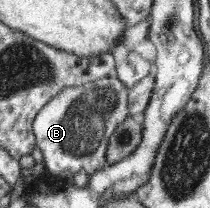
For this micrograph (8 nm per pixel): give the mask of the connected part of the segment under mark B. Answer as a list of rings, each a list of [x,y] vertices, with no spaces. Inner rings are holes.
[[[112,77],[67,87],[36,115],[32,123],[36,147],[43,153],[45,170],[62,180],[77,173],[93,175],[107,161],[108,143],[119,124],[127,119],[127,86]]]

